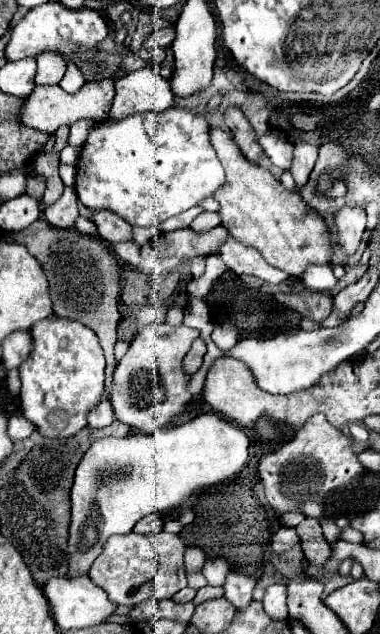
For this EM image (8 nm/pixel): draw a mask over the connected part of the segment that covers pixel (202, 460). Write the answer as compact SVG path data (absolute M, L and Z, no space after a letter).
M202 413L186 423L166 427L156 433L138 433L128 437L104 437L90 445L84 453L74 483L70 489L70 539L68 539L68 573L66 577L88 575L92 561L102 553L104 543L118 533L130 533L132 527L148 513L168 511L172 507L188 501L198 489L210 489L214 485L228 485L234 481L236 473L248 463L248 437L242 429L216 413Z

